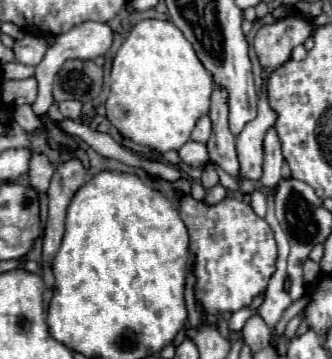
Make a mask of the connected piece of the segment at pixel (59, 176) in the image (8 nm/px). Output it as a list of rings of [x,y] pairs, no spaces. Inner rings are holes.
[[[73,159],[67,163],[57,165],[53,179],[51,179],[51,187],[47,191],[49,197],[49,215],[47,215],[47,223],[45,223],[45,235],[43,235],[43,281],[45,285],[51,289],[53,287],[53,259],[55,253],[61,245],[63,239],[63,225],[65,225],[65,211],[67,205],[71,201],[71,197],[75,195],[75,191],[85,183],[85,169],[81,165],[81,161]]]

